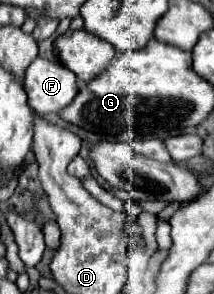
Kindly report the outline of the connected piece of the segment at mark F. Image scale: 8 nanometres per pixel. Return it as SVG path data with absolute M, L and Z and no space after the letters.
M37 57L25 69L25 93L37 115L57 113L67 107L79 91L77 75L63 65Z

